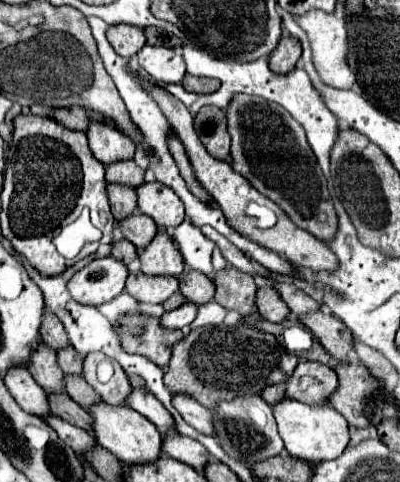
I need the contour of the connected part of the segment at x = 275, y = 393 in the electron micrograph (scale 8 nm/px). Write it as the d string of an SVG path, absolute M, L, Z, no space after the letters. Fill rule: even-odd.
M275 385L275 387L267 387L267 391L263 391L261 395L269 405L277 405L285 399L285 385Z

